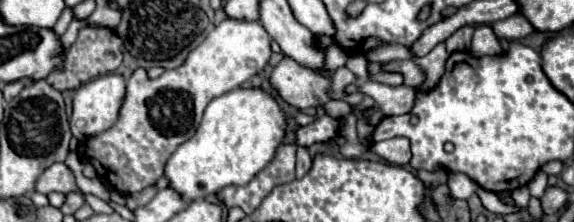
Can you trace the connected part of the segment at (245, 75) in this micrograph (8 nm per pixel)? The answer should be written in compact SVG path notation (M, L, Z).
M226 18L188 54L180 68L166 70L156 80L138 68L128 80L118 122L104 134L90 138L82 146L82 154L96 168L100 180L114 190L122 194L144 190L162 178L164 162L198 130L206 104L264 70L272 54L270 46L272 38L258 20Z

